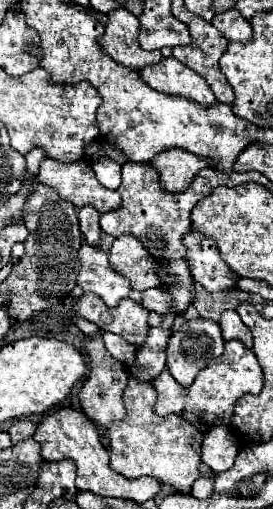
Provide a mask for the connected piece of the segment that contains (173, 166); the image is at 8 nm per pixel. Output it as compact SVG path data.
M169 150L167 154L153 158L151 166L159 170L159 178L165 186L165 190L181 192L181 190L185 190L185 186L189 186L189 182L197 174L197 170L209 168L209 166L213 166L213 162L205 162L205 160L197 158L195 154L189 154L183 150Z

